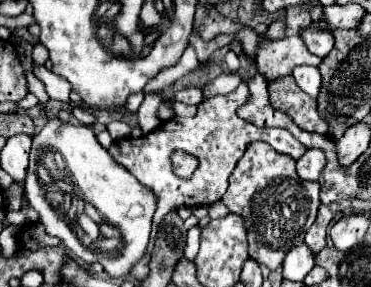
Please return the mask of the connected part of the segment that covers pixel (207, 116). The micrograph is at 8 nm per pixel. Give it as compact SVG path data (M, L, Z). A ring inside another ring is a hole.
M241 83L233 93L211 97L203 103L199 103L197 113L193 117L173 117L169 121L163 121L153 133L141 135L137 139L127 137L121 141L113 141L109 147L109 153L119 161L119 165L125 165L143 185L149 185L157 197L159 205L153 217L153 229L157 231L163 217L179 207L197 207L197 205L211 205L221 201L221 197L227 191L227 179L231 171L235 169L237 161L243 157L245 149L253 141L265 141L275 151L285 153L293 159L299 159L307 147L299 143L287 129L261 129L253 123L247 123L237 115L237 109L245 105L249 99L249 87L247 83ZM175 151L185 151L199 159L199 167L195 173L187 179L175 175L171 155Z

